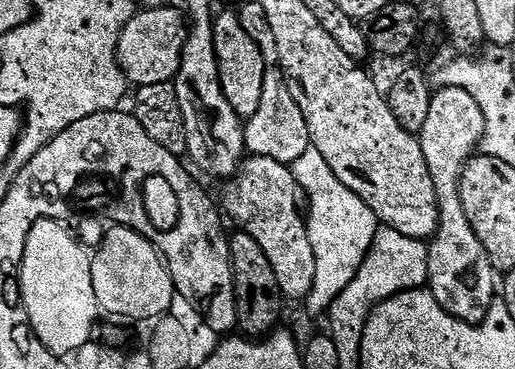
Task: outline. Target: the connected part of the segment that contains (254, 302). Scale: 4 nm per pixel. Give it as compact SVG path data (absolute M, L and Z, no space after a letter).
M240 231L229 238L229 258L233 268L233 286L237 300L237 329L246 338L264 339L278 328L281 321L281 308L287 305L279 291L279 282L275 280L275 271L264 253L263 247L251 239L251 235Z

